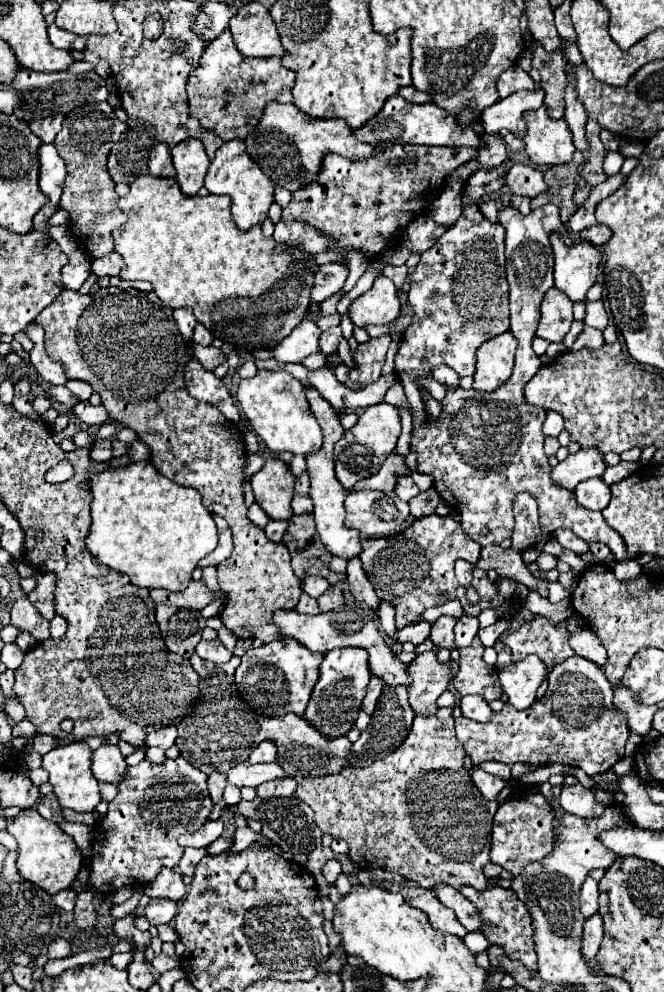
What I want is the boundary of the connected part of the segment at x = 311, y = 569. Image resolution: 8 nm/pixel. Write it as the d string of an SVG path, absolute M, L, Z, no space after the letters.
M310 513L306 515L294 515L290 521L290 527L284 535L284 545L290 549L292 555L292 569L298 579L306 579L310 575L324 577L330 585L344 581L344 573L330 571L330 553L322 545L314 517Z

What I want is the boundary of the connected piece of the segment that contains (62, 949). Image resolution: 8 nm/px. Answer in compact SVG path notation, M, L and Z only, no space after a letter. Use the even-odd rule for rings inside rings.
M56 939L50 949L48 949L48 957L50 959L64 959L72 955L72 943L66 939Z

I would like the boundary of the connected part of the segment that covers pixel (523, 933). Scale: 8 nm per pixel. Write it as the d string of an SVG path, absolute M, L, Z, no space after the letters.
M462 887L460 893L470 899L478 911L482 913L484 919L484 937L492 943L498 945L506 951L506 955L510 959L520 959L524 965L528 965L530 969L538 969L536 965L536 951L534 951L534 943L532 943L532 917L528 913L528 907L512 893L512 889L502 889L502 887L486 887L484 891L476 891L472 887Z

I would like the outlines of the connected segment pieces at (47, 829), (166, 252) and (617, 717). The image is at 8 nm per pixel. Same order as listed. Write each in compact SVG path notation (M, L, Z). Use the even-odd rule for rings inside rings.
M34 807L24 809L14 819L8 819L6 829L18 841L18 871L26 881L42 887L50 895L70 889L72 881L76 879L82 867L82 851L76 847L70 835L66 835L56 823L40 817Z
M142 175L130 183L130 193L120 197L118 205L128 215L128 221L112 231L114 249L124 259L120 279L150 281L154 293L168 307L190 307L198 323L210 329L216 339L220 337L246 351L274 349L306 317L316 269L312 255L266 239L258 225L250 231L240 231L230 215L230 197L188 197L180 191L176 179Z
M570 657L556 665L548 675L548 691L542 701L536 701L530 709L518 711L510 703L502 707L502 711L492 713L488 723L476 723L466 717L456 719L456 737L464 745L468 757L474 765L484 761L502 761L506 765L514 763L528 763L528 765L550 765L550 763L564 763L572 767L584 769L590 777L596 773L604 773L614 767L620 759L624 759L624 745L628 739L628 723L626 715L618 713L612 703L614 689L606 679L604 671L588 659Z

